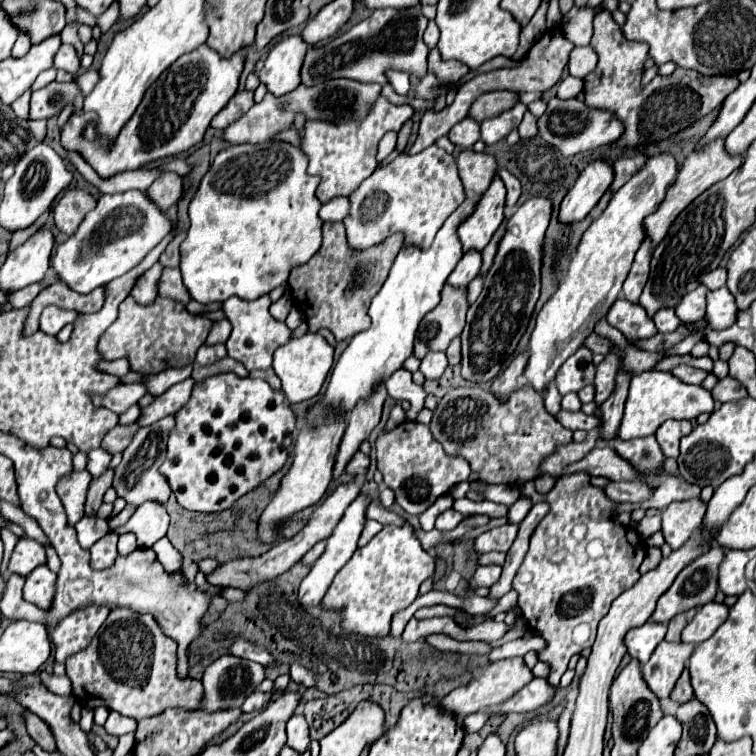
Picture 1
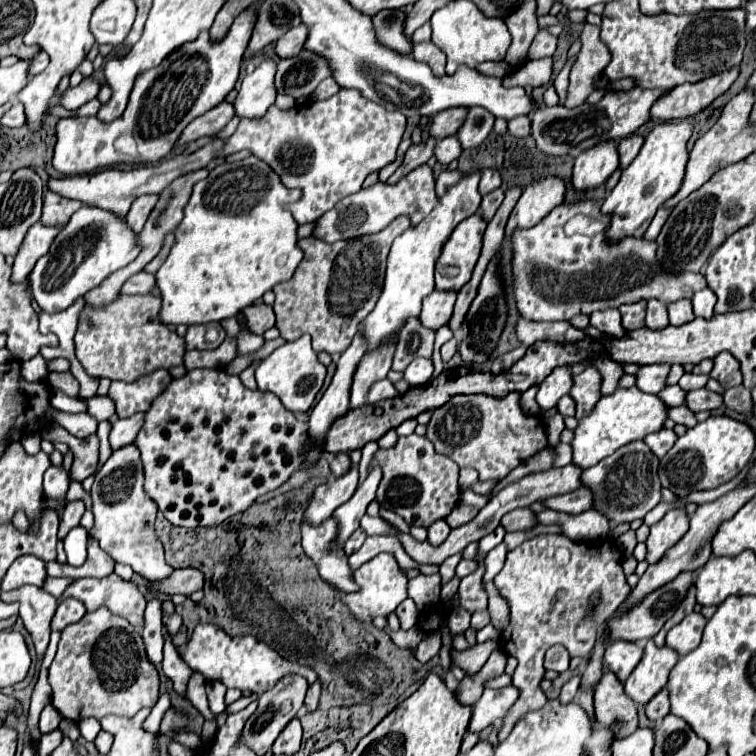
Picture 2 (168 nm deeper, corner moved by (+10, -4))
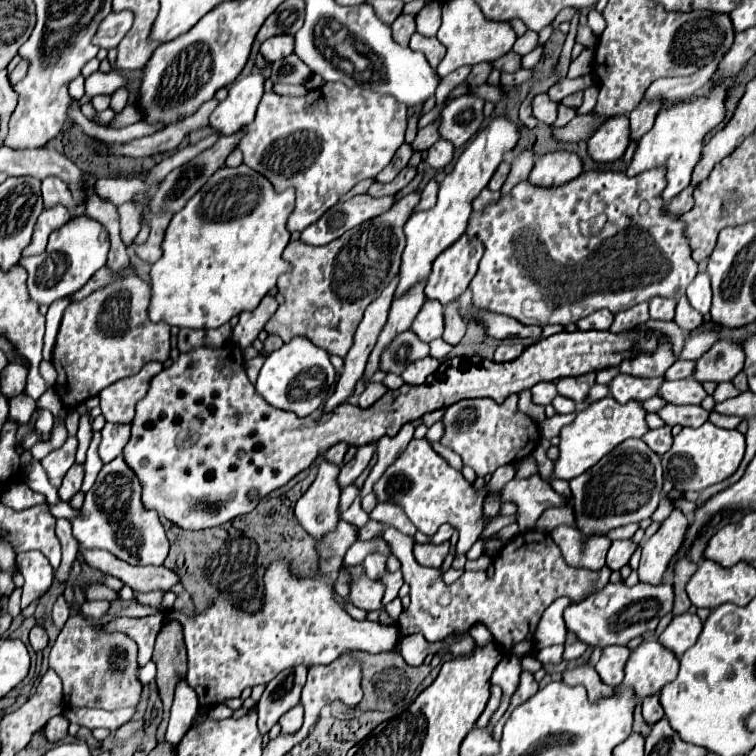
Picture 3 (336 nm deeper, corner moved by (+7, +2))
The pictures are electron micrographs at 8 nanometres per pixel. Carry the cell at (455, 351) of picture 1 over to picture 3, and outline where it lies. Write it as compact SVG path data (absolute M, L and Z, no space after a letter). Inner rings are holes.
M433 339L433 341L429 343L429 347L431 347L431 353L429 353L429 355L431 355L433 359L439 359L439 361L445 359L445 357L449 355L449 351L453 349L453 347L451 347L449 343L445 343L443 339Z

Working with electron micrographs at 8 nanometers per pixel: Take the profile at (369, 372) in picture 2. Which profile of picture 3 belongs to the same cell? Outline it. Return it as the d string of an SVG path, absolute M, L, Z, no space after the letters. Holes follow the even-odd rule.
M419 283L417 287L413 287L413 291L409 291L409 295L401 295L401 299L395 299L389 311L389 319L387 325L383 327L379 341L367 361L367 369L365 369L365 379L369 379L377 369L379 369L379 357L383 353L383 349L391 343L393 335L403 333L411 327L413 319L417 317L417 313L421 311L423 303L425 303L425 295L423 295L423 283Z

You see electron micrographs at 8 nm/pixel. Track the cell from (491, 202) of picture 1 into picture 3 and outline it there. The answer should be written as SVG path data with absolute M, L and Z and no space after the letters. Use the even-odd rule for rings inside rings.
M465 235L457 239L433 263L433 277L429 275L427 279L425 297L435 299L441 305L461 297L477 271L481 255L483 247L477 239L469 241Z

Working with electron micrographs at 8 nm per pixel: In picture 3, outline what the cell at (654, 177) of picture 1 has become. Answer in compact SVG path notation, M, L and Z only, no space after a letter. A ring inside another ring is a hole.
M727 77L727 79L713 79L709 85L709 91L705 95L693 97L693 99L683 99L679 103L667 105L657 113L655 125L651 131L647 131L637 145L635 157L631 165L627 167L627 175L639 175L651 167L667 167L667 187L663 191L665 201L671 201L677 193L681 193L689 181L695 165L701 159L703 151L703 139L705 135L715 129L723 119L725 119L725 99L733 87L739 85L737 77Z

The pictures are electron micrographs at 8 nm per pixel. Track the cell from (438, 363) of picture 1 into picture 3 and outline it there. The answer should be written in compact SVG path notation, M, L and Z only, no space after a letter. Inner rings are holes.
M425 357L425 359L419 359L417 363L411 363L411 365L403 371L401 379L403 379L405 383L409 383L409 385L421 385L421 383L425 383L425 379L427 379L437 367L439 367L439 361L437 361L437 359Z

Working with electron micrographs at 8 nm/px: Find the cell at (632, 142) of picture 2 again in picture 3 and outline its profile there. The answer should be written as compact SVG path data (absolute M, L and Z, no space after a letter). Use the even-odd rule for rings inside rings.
M643 99L639 103L639 107L629 113L629 119L631 119L631 139L639 141L653 127L653 121L655 121L661 105L663 105L661 99L651 99L651 101Z

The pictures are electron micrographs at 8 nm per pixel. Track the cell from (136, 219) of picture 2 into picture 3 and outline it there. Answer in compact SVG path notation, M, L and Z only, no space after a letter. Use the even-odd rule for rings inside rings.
M131 201L123 203L119 207L119 227L121 227L121 239L125 243L125 247L131 245L131 241L137 237L141 223L139 223L139 207Z

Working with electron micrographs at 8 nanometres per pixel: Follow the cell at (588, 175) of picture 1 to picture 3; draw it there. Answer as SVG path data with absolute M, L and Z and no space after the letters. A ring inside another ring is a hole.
M617 115L609 117L597 129L597 133L587 143L587 149L593 161L611 163L625 153L627 145L629 145L629 117Z

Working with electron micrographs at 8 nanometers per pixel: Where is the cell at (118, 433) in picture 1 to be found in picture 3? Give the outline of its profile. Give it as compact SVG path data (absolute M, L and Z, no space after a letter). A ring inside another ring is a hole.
M73 465L67 471L67 475L65 475L65 479L63 479L63 483L57 491L59 499L61 501L71 501L71 497L81 489L81 483L83 483L83 465Z

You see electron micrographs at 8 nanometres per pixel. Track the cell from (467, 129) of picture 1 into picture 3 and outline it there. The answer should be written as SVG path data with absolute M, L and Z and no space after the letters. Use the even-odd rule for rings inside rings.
M439 139L429 151L427 151L427 165L441 171L445 165L451 163L453 159L453 143L445 141L445 139Z

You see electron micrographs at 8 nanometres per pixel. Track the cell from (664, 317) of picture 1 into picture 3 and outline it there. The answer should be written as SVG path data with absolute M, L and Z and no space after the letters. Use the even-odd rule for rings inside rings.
M657 297L649 301L649 311L651 311L651 319L661 319L661 321L671 321L675 315L675 305L677 299L665 299L665 297Z

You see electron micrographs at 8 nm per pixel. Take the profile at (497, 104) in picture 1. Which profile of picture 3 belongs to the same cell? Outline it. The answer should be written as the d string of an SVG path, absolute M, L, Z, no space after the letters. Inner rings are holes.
M431 123L431 125L427 125L427 127L423 127L423 129L419 129L417 131L417 137L415 137L415 141L411 143L411 147L413 147L413 151L427 151L435 141L439 139L439 133L437 133L437 123Z

